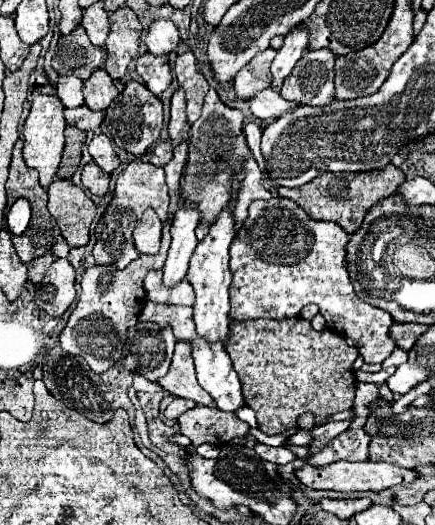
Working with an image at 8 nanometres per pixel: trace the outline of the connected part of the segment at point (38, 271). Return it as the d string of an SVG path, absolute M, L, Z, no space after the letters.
M47 252L47 254L43 254L43 256L35 258L35 260L31 260L31 262L27 264L27 268L29 268L29 280L31 280L33 284L41 282L43 276L45 276L45 272L47 272L47 268L51 266L53 260L55 260L55 256L53 256L51 252Z

